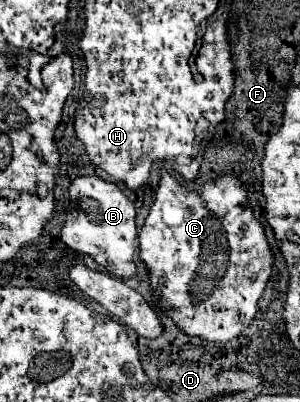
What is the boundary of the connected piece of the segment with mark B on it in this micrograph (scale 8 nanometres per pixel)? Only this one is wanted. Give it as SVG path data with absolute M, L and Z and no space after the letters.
M80 176L68 188L68 212L60 230L62 242L80 254L88 254L98 266L118 278L132 278L136 274L138 232L134 224L134 204L124 192L98 176Z

